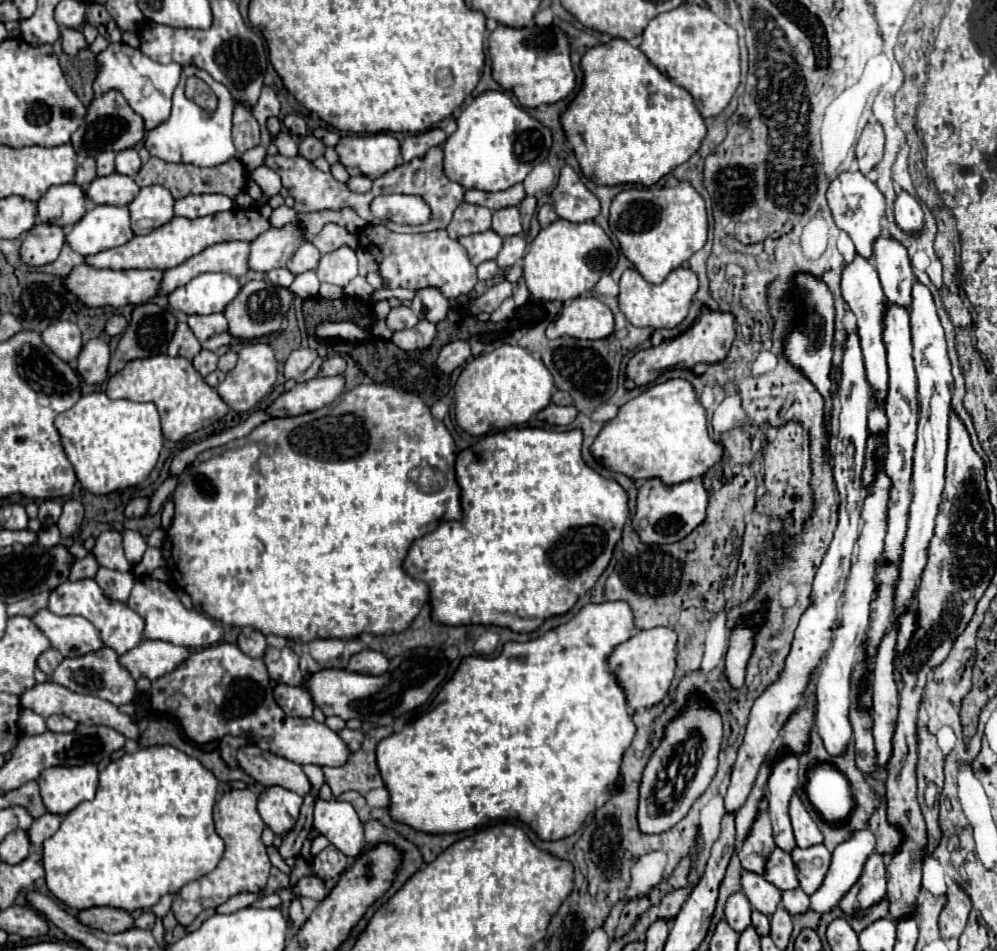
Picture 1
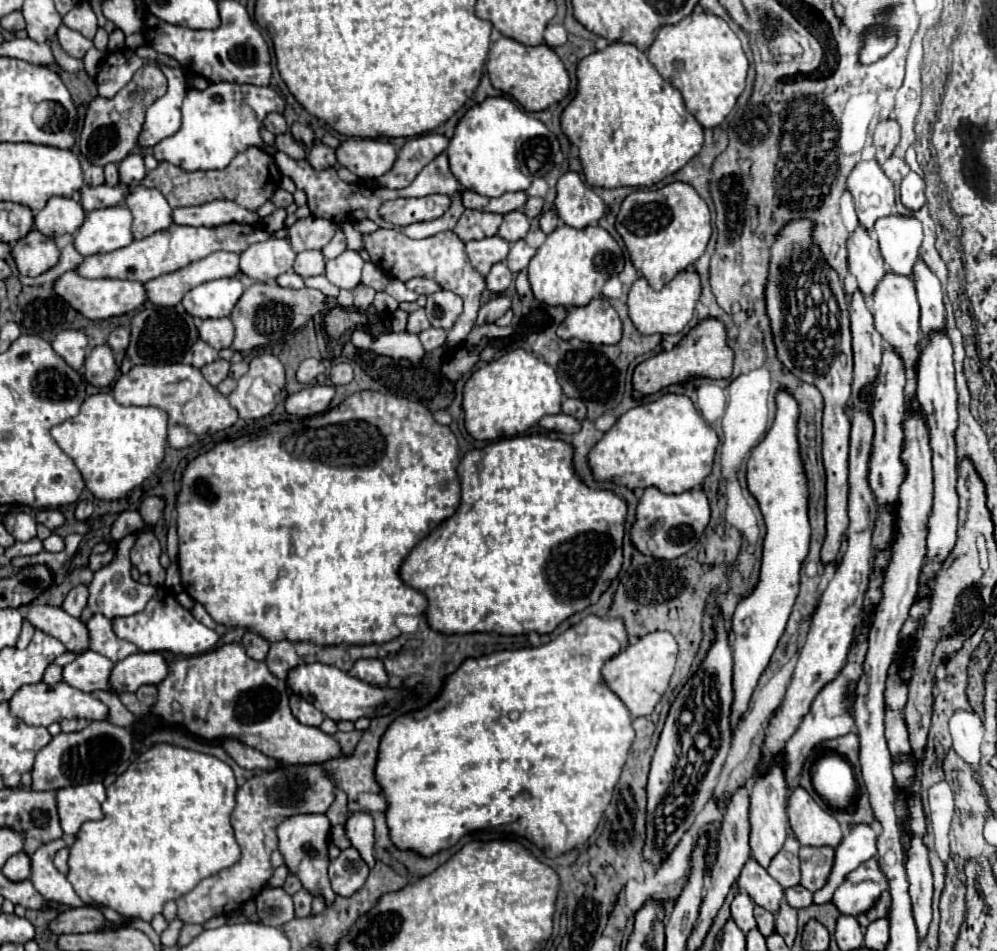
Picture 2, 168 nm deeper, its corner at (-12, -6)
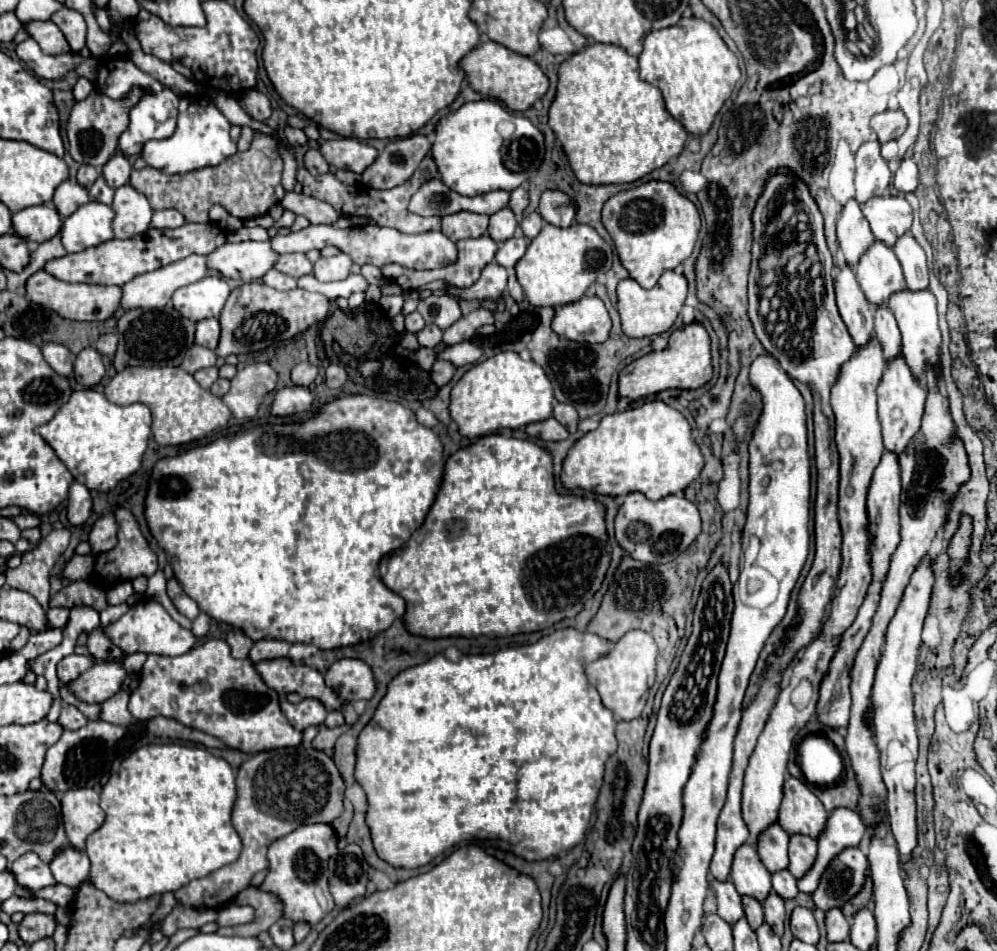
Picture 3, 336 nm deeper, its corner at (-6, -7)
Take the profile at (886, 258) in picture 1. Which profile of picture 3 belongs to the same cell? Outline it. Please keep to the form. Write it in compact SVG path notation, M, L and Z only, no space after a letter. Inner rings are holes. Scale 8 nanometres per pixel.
M900 195L870 199L864 203L862 213L868 219L876 241L888 247L894 247L896 241L912 227L912 207Z

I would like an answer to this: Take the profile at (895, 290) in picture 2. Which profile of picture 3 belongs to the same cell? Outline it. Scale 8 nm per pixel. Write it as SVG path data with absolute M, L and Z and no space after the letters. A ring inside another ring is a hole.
M874 243L856 265L856 279L872 307L882 307L898 291L906 289L900 261L890 247Z

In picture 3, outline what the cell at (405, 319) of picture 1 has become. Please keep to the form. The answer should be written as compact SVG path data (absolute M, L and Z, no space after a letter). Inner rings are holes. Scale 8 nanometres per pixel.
M418 311L406 315L406 331L408 333L418 333L422 329L424 329L424 319L422 319L422 315Z

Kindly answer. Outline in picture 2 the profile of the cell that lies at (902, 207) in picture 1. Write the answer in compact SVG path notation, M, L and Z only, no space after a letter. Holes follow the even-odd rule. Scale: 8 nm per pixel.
M910 172L908 176L904 176L902 184L900 184L900 196L902 196L902 204L908 210L918 210L926 204L926 196L924 196L924 188L926 182L922 176L918 176L916 172Z

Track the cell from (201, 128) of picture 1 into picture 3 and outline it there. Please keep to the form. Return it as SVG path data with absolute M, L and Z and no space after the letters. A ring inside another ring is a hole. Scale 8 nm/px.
M202 95L182 97L178 107L178 127L172 137L160 141L146 141L142 147L142 157L150 167L164 171L166 175L188 173L202 167L220 165L224 159L236 153L236 143L230 141L230 121L216 107L212 99L204 99Z

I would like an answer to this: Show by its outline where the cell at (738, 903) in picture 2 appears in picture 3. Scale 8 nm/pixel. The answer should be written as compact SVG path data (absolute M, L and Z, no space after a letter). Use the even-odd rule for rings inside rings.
M714 881L716 889L716 901L718 901L718 915L734 925L740 917L744 917L744 907L742 907L742 897L734 889L732 881Z

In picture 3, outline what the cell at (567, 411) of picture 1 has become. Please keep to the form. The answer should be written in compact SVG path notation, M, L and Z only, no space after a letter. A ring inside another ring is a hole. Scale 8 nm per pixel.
M554 417L546 419L546 421L538 421L538 423L530 423L526 427L526 433L532 437L540 437L544 441L562 441L568 437L568 431L562 423L558 423Z

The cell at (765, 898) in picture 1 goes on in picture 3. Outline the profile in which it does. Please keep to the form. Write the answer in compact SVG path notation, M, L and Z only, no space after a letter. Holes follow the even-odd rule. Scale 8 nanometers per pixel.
M744 843L736 851L730 881L740 895L750 895L760 903L772 891L772 875L768 873L768 869L758 857L758 851L750 843Z

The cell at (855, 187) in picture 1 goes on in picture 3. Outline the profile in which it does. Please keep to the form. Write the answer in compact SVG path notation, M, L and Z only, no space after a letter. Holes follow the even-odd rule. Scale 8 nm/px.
M866 141L856 151L856 201L862 205L872 197L886 193L892 181L892 173L886 161L880 157L880 143Z

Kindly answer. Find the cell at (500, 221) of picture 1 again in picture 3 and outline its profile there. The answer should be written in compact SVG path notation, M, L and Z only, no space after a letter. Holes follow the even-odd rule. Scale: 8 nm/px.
M504 207L500 209L498 213L494 213L490 217L490 227L488 227L488 235L496 241L496 243L502 243L506 239L510 239L514 235L518 227L518 221L516 221L516 215L512 213L512 209Z

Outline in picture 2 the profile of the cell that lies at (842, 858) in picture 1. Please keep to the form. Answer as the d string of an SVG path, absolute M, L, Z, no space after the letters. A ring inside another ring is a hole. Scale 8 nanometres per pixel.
M856 824L848 830L848 834L834 850L836 856L834 866L830 870L830 878L826 880L826 886L822 886L822 890L814 892L816 904L830 902L834 890L844 882L846 874L876 856L876 832L868 824Z

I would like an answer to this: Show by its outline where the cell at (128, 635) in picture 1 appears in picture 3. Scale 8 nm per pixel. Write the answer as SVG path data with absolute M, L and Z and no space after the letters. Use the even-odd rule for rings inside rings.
M92 629L88 633L86 647L100 661L116 661L122 657L122 651L108 639L108 635L104 635L102 629Z

